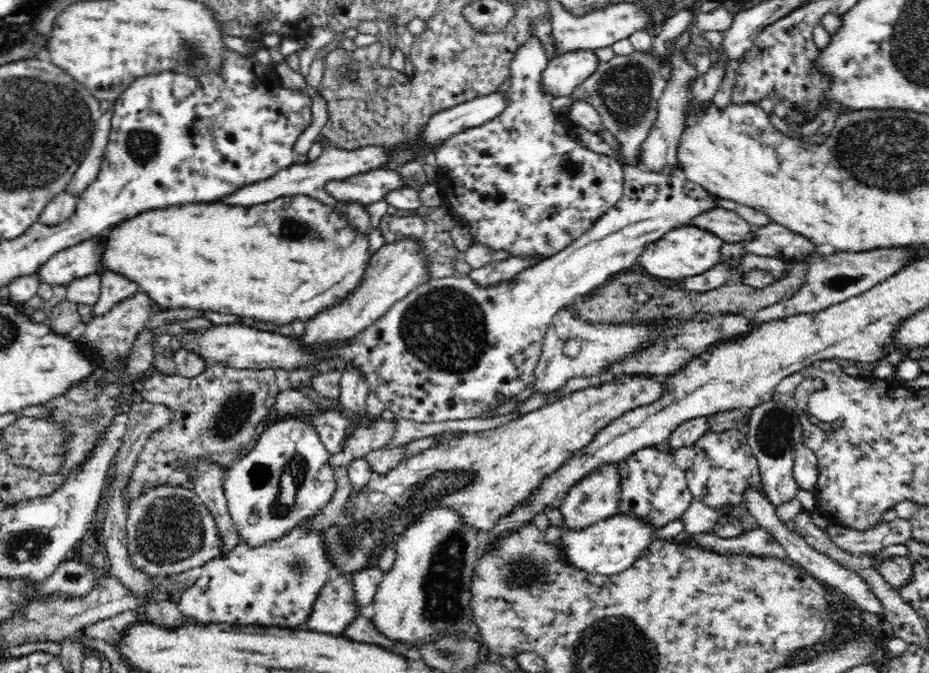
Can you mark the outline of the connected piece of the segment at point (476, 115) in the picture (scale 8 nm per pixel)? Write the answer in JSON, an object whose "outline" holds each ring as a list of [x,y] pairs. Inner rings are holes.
{"outline":[[[497,91],[434,113],[422,131],[421,138],[427,144],[443,143],[463,130],[480,126],[502,114],[509,100],[508,92]]]}

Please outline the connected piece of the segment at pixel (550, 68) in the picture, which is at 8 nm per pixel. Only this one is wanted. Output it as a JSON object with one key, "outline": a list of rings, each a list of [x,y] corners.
{"outline":[[[595,50],[560,52],[543,70],[541,90],[550,98],[570,96],[578,84],[594,74],[598,63]]]}

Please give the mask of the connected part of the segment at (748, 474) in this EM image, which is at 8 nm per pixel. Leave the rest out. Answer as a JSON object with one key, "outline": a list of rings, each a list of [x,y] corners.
{"outline":[[[738,429],[728,430],[722,434],[707,431],[692,446],[695,448],[696,456],[692,466],[685,471],[685,477],[693,500],[712,508],[726,504],[732,506],[742,504],[742,494],[750,484],[760,489],[760,473],[756,457],[748,446],[747,436]]]}

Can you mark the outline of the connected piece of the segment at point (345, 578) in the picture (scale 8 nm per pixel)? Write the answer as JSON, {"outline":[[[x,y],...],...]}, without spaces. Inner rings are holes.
{"outline":[[[335,574],[319,592],[307,628],[328,634],[343,634],[347,626],[360,614],[354,598],[351,574]]]}

